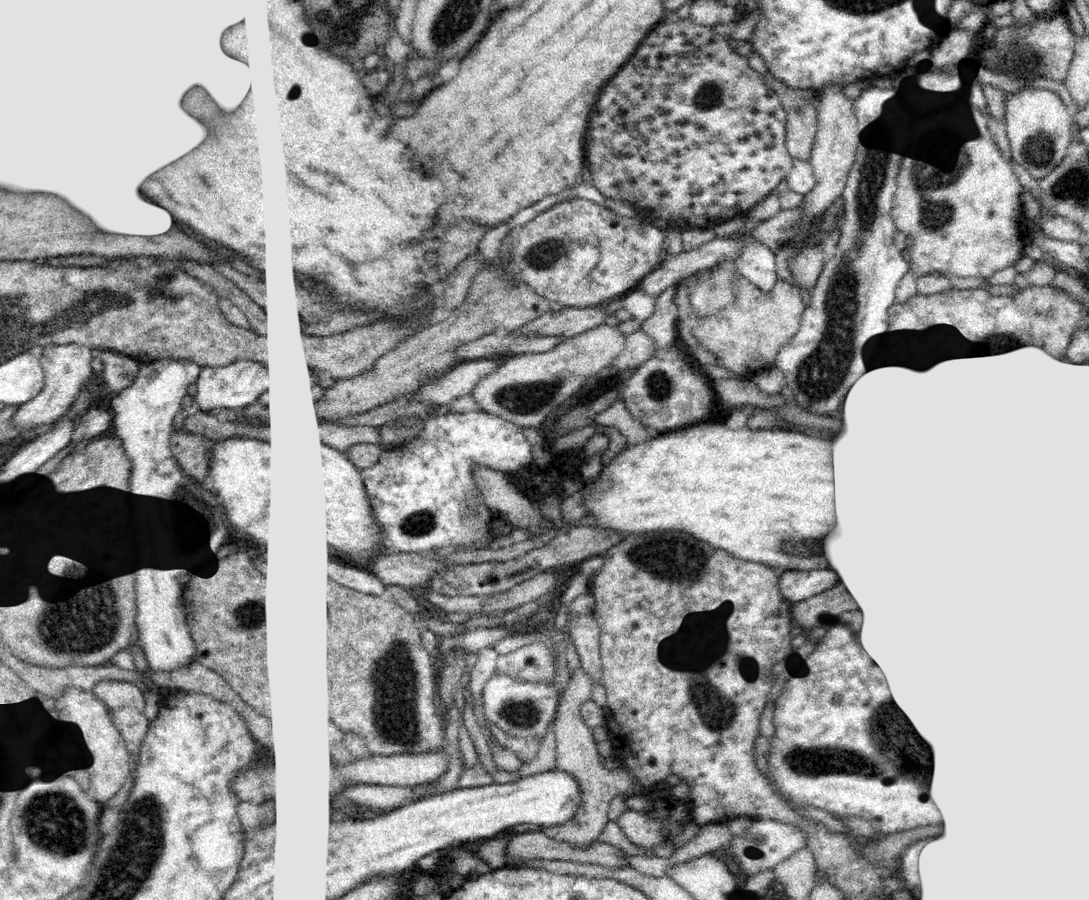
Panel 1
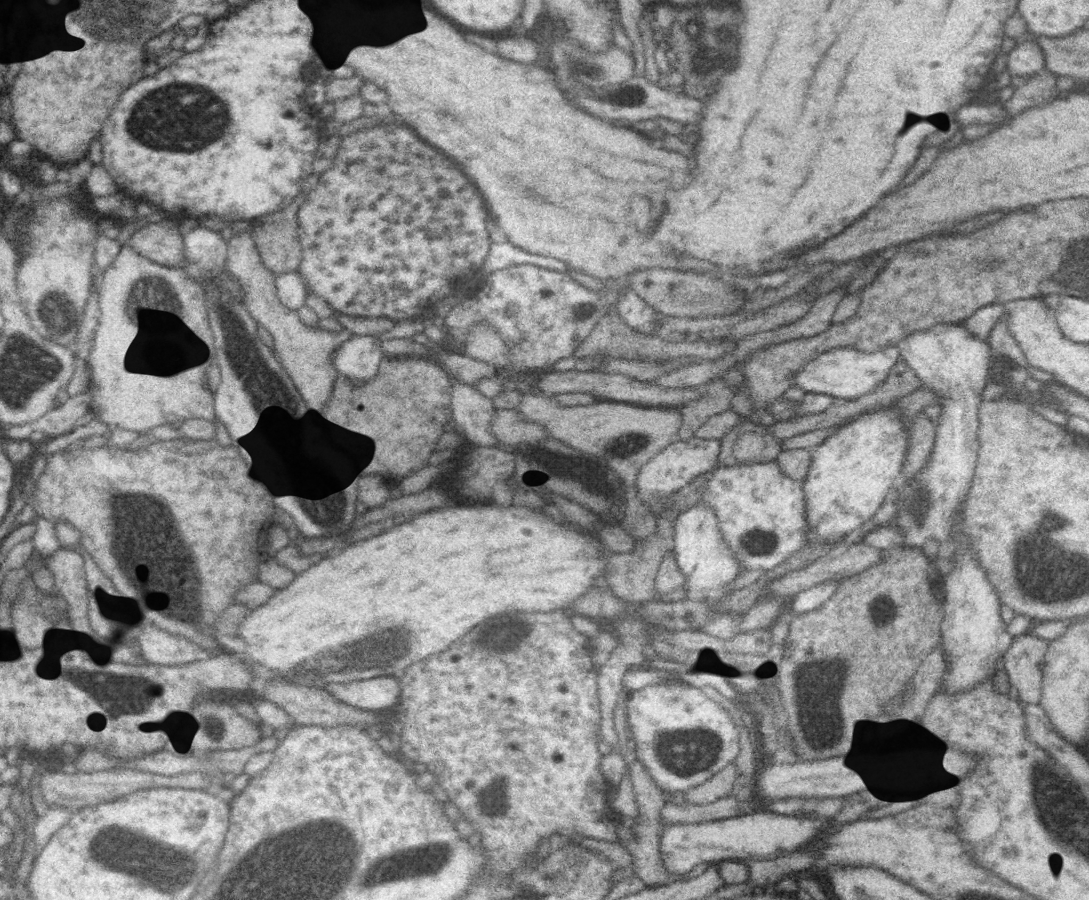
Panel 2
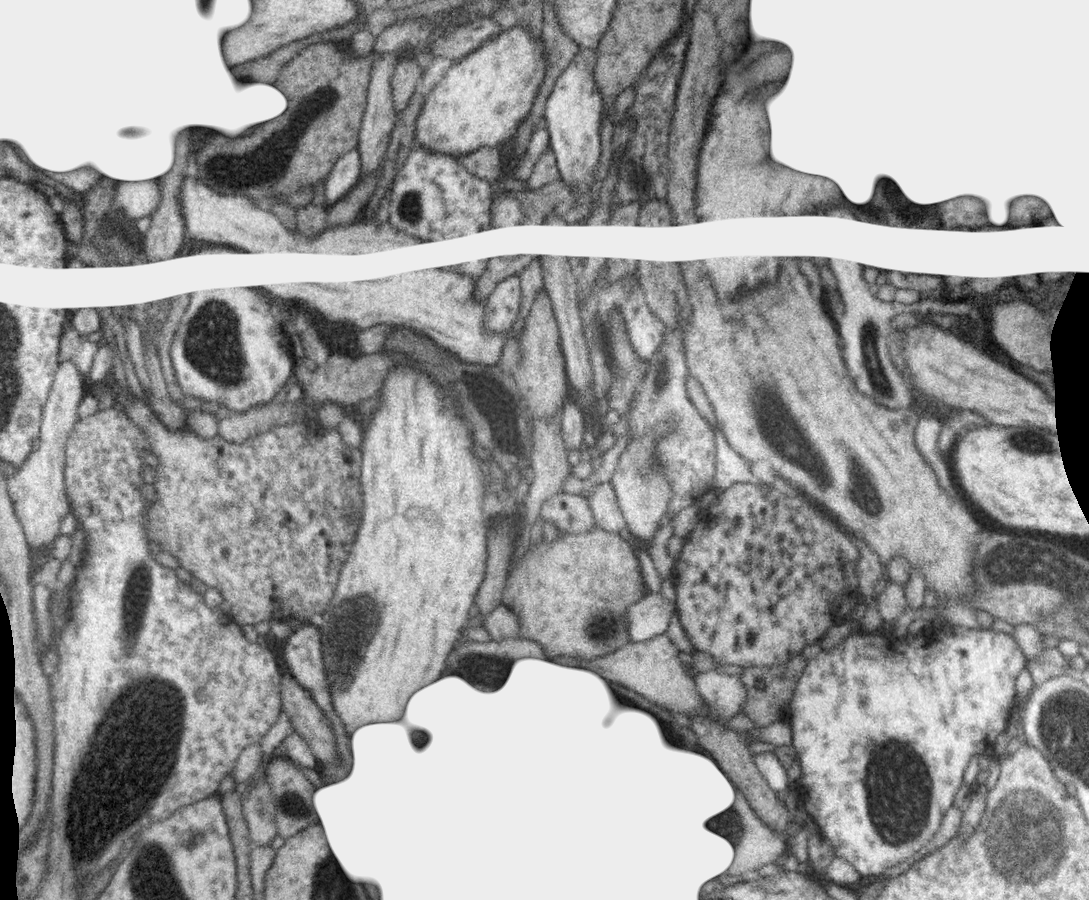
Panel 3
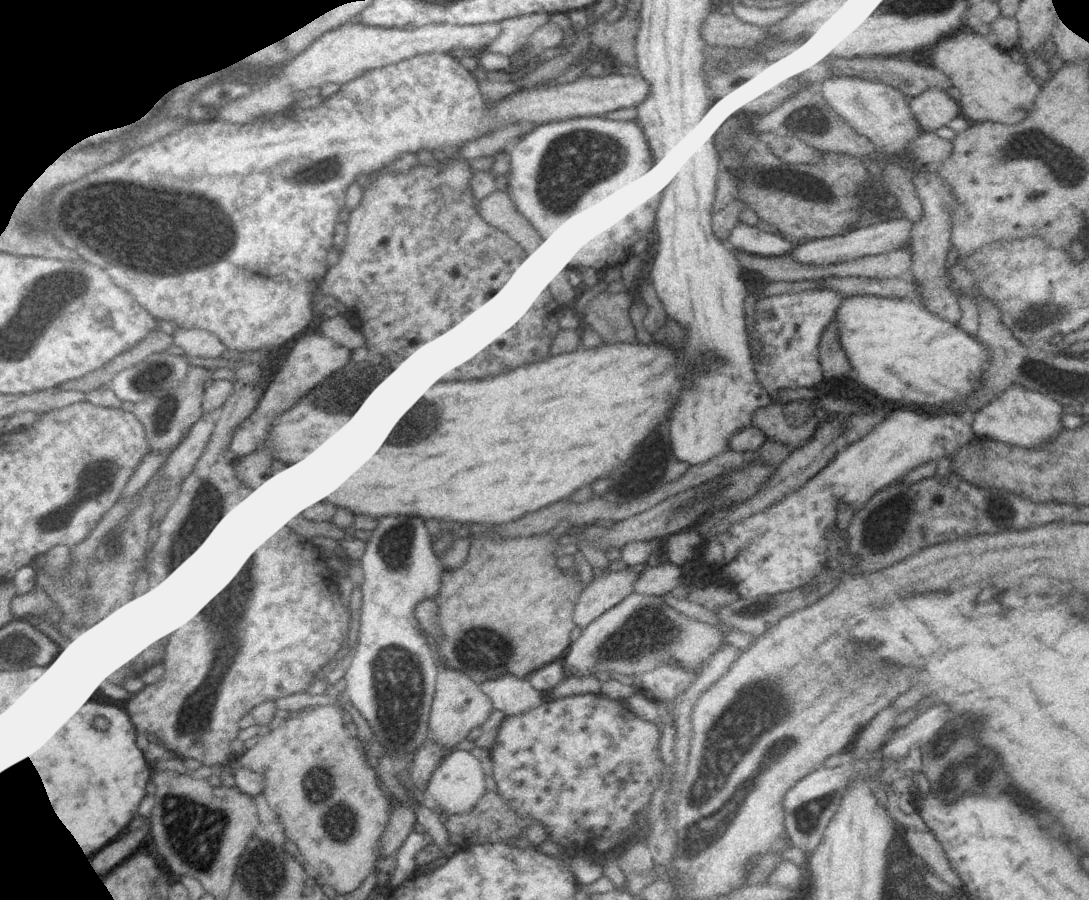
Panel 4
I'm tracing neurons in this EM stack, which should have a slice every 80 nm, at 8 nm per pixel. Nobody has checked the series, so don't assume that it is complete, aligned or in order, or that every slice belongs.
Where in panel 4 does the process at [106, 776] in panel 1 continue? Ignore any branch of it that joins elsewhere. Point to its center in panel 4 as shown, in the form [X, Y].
[990, 85]

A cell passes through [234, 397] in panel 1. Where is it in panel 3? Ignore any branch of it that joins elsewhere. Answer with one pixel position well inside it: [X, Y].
[572, 111]

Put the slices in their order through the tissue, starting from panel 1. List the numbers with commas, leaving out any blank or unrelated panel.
1, 2, 3, 4

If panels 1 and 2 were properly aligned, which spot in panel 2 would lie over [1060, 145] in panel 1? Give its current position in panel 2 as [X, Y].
[35, 325]

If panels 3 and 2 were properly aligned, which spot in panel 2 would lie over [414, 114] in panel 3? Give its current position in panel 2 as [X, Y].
[856, 523]

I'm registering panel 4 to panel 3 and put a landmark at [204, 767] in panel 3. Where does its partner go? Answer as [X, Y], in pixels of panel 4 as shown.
[174, 300]

